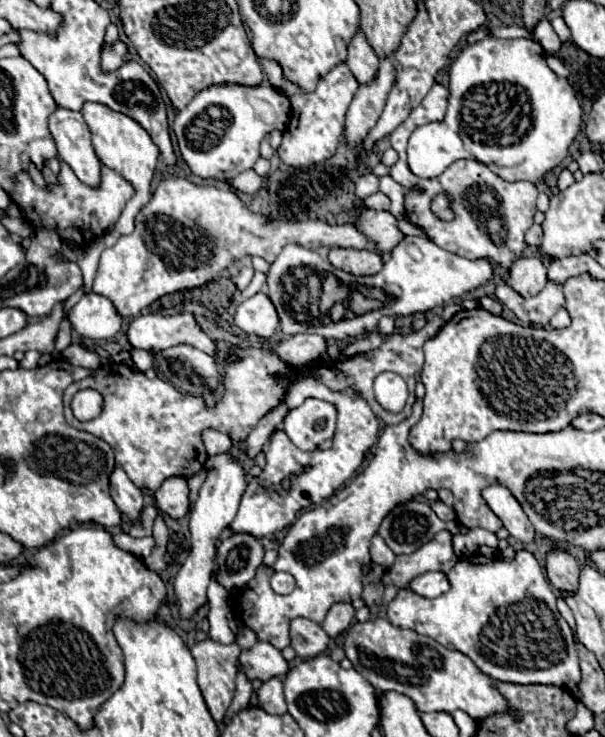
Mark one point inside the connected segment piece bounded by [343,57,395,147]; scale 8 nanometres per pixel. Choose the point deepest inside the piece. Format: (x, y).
(369, 100)

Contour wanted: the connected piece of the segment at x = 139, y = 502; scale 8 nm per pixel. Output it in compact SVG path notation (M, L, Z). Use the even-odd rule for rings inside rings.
M115 467L111 473L111 497L121 513L125 513L135 525L141 523L139 515L143 509L143 491L133 485L121 467Z

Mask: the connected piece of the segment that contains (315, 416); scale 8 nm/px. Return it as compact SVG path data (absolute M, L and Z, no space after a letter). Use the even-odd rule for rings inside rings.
M307 399L285 417L285 433L301 451L315 451L325 439L333 437L337 411L331 403Z

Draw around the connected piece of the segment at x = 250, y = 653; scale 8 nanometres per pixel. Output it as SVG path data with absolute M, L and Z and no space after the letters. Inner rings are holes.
M259 641L253 649L241 651L239 669L243 669L251 681L269 681L271 677L283 677L289 671L289 663L283 659L279 649Z

